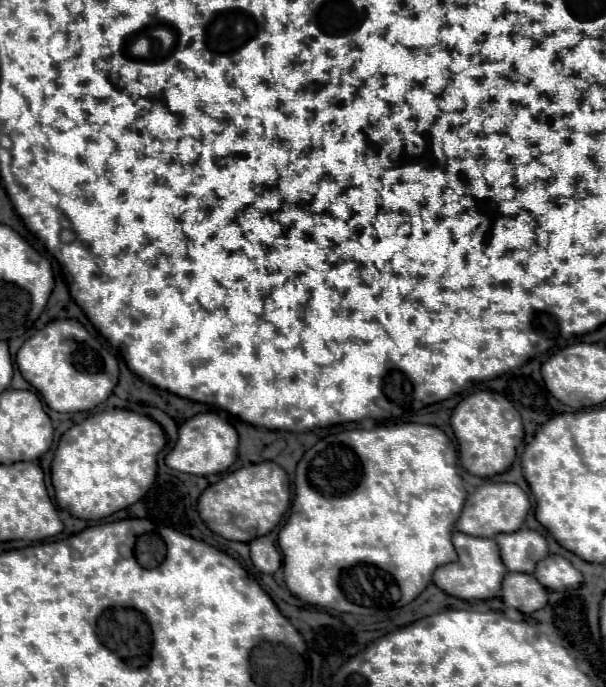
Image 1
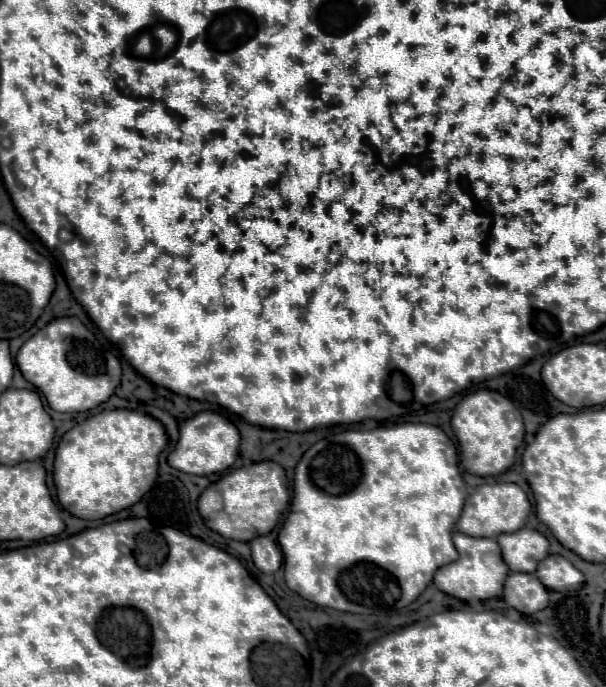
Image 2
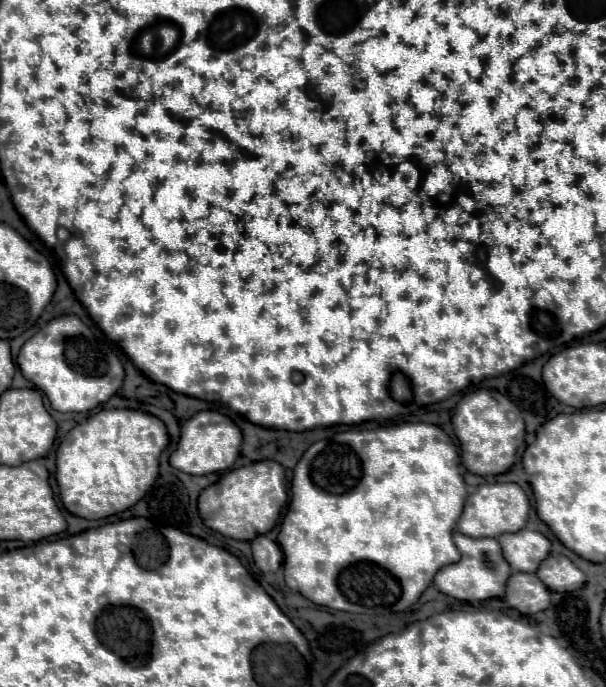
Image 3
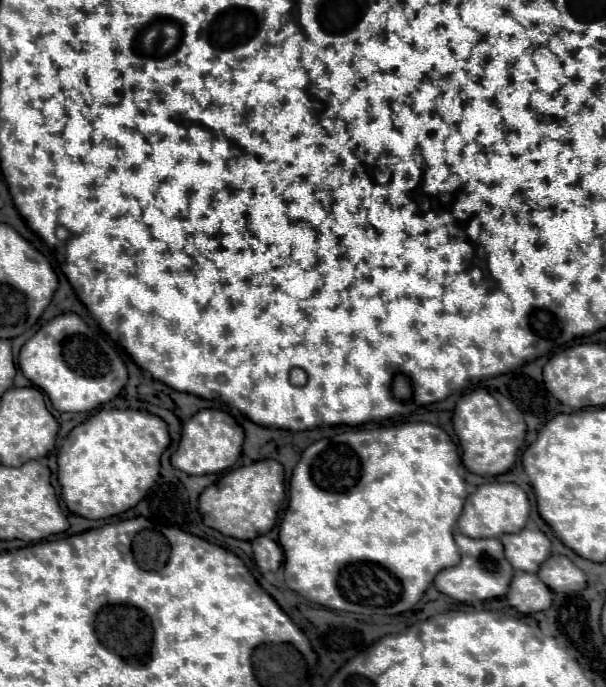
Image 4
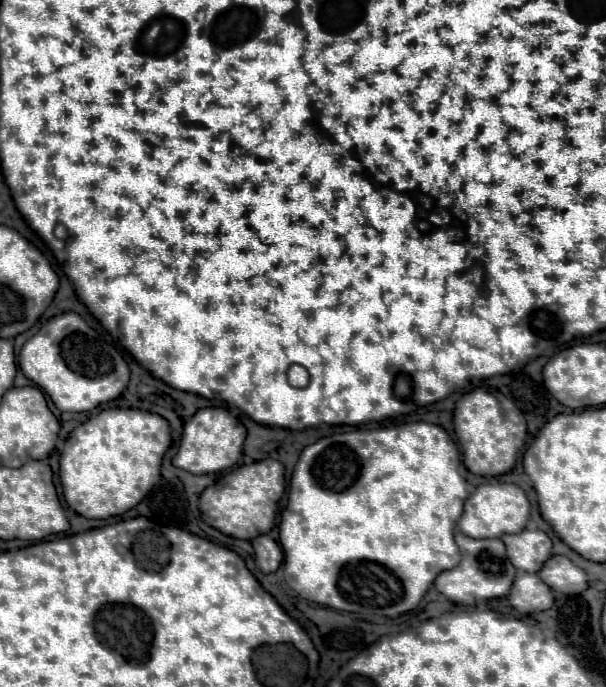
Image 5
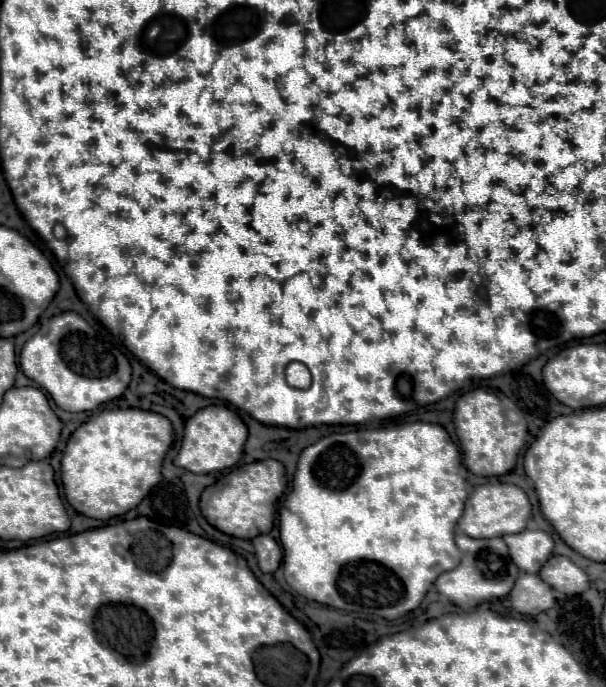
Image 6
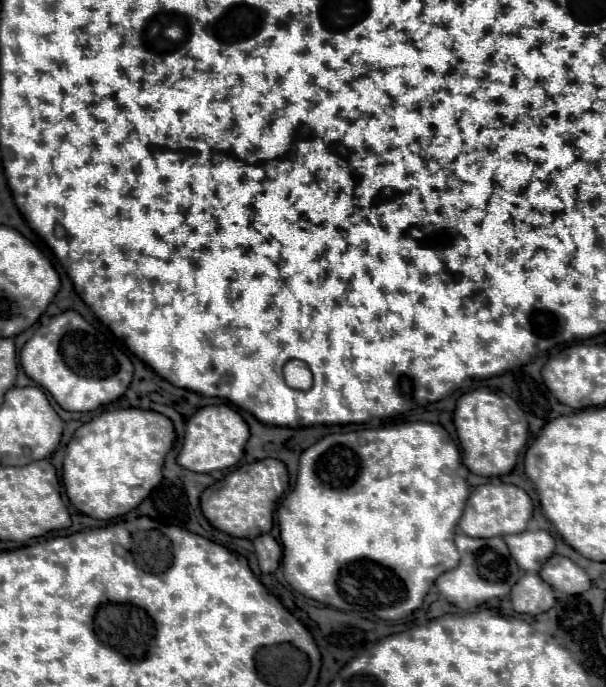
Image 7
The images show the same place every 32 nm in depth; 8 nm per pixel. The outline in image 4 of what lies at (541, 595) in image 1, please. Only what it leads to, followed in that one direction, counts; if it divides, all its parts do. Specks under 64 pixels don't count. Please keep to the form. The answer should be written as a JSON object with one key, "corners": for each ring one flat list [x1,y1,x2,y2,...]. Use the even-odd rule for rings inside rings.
{"corners":[[516,572,506,600,520,614,534,614,552,606,552,592,536,574]]}

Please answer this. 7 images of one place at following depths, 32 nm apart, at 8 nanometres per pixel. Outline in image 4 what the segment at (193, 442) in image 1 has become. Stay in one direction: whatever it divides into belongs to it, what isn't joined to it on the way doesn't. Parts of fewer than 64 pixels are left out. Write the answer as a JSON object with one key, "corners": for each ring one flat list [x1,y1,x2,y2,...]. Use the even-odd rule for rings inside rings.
{"corners":[[206,408,196,412,182,428,182,440,176,454,170,458,174,468,180,468,188,474,214,474,228,470,236,464,242,452,244,428,224,410]]}

